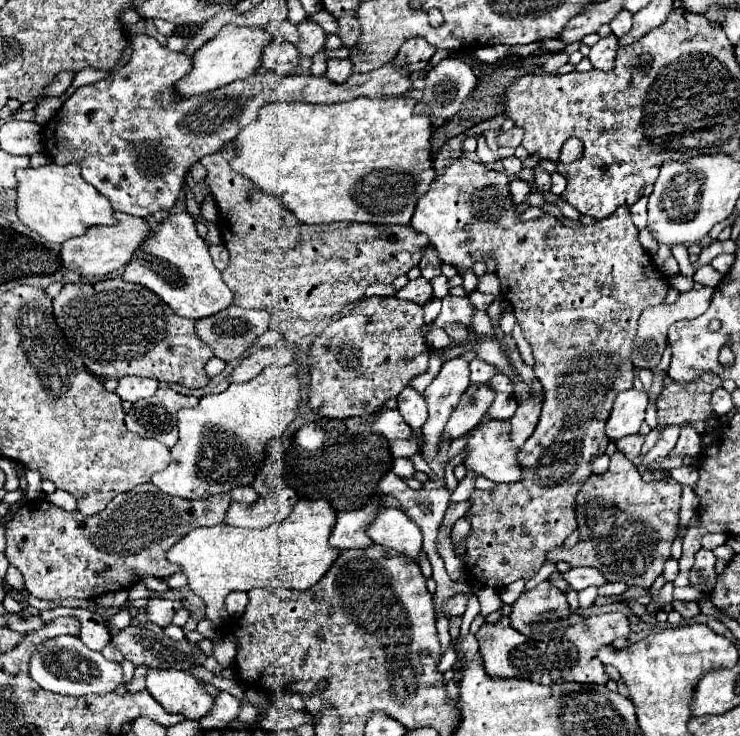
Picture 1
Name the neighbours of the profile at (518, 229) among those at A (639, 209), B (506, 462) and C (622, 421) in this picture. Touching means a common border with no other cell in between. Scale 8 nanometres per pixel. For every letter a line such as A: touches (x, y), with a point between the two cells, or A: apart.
A: touches (632, 219)
B: touches (521, 468)
C: touches (611, 409)

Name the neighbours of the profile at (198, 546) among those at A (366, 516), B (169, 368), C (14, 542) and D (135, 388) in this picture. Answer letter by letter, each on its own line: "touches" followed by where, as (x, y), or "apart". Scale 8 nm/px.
A: touches (331, 533)
B: apart
C: touches (185, 535)
D: apart

